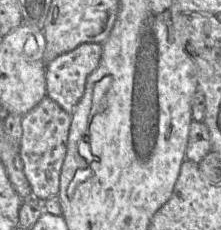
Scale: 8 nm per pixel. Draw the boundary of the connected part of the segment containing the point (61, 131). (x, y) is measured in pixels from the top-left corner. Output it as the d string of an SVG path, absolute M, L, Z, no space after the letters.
M48 96L22 116L20 158L31 194L40 201L45 201L59 193L60 172L66 156L70 125L71 114L65 112Z

